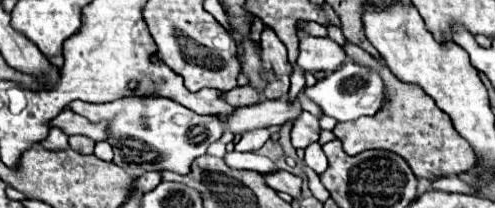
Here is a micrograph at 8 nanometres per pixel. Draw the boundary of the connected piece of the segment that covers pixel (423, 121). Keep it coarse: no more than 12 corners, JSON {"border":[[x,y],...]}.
{"border":[[369,52],[349,60],[385,82],[377,114],[333,134],[353,156],[391,150],[417,178],[461,174],[473,148],[419,86],[397,80]]}

